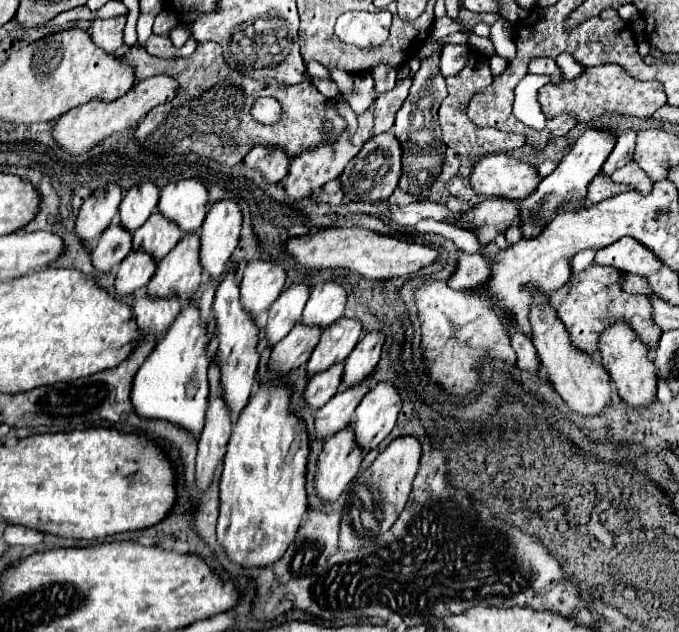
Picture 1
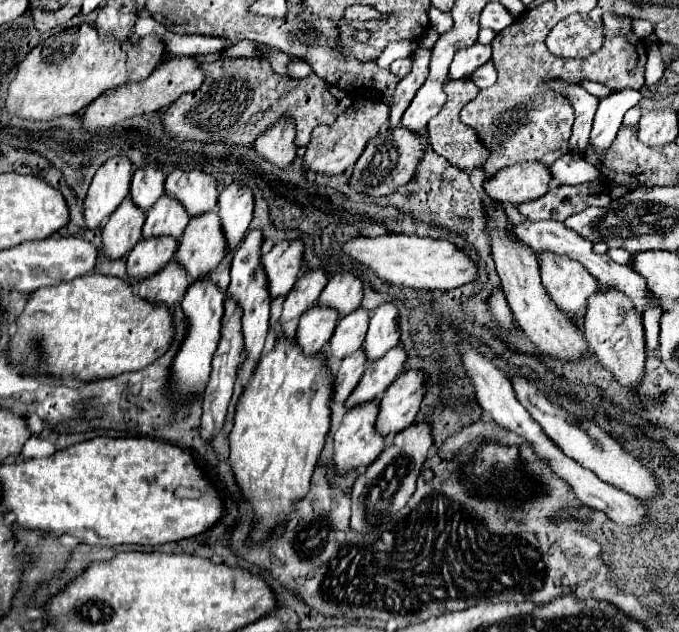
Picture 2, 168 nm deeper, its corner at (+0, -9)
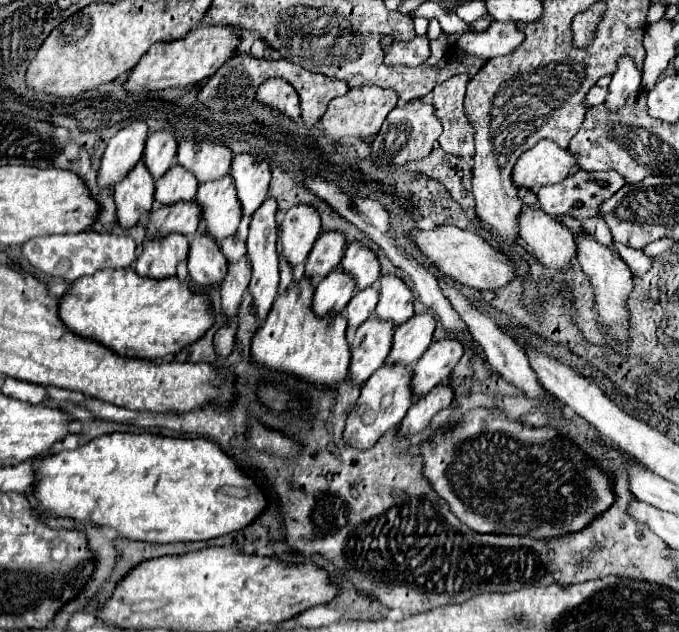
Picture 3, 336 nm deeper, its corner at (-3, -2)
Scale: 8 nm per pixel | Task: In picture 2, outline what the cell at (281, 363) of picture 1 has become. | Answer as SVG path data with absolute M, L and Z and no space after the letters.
M312 307L300 317L294 341L298 347L302 347L304 355L320 353L322 345L328 343L328 339L332 337L336 319L338 317L332 309L320 309L320 307Z

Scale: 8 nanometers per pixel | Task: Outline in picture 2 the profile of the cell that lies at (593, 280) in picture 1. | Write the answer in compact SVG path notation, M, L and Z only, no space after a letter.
M542 253L540 273L550 299L572 323L586 315L588 299L600 291L596 279L592 279L592 275L588 275L580 263L568 257Z

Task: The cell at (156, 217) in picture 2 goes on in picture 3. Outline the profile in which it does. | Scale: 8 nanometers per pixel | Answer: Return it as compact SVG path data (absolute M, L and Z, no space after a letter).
M173 164L167 174L155 182L155 200L161 204L175 204L179 200L193 200L199 182L181 164Z

